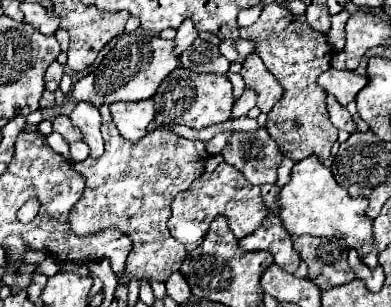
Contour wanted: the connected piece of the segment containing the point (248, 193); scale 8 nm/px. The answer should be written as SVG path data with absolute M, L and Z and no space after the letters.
M222 162L222 164L218 164L218 168L212 174L202 174L200 178L196 178L192 182L192 186L188 190L180 192L174 198L172 218L168 222L168 228L170 228L172 236L184 244L186 252L192 252L194 248L200 246L206 232L210 230L210 222L216 216L226 216L236 238L244 238L262 224L266 214L268 214L268 210L262 204L260 188L250 184L240 170Z

